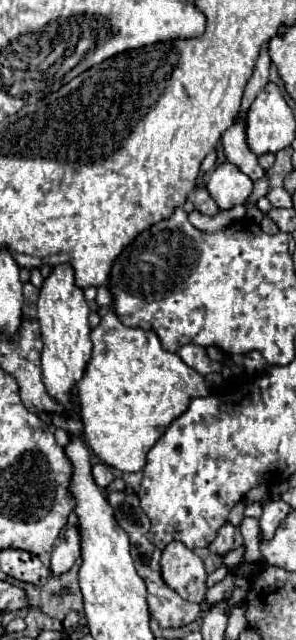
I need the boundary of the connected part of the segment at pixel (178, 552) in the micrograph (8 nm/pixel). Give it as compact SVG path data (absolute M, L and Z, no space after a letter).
M171 541L161 553L161 577L183 599L201 603L205 599L205 567L203 561L181 541Z

